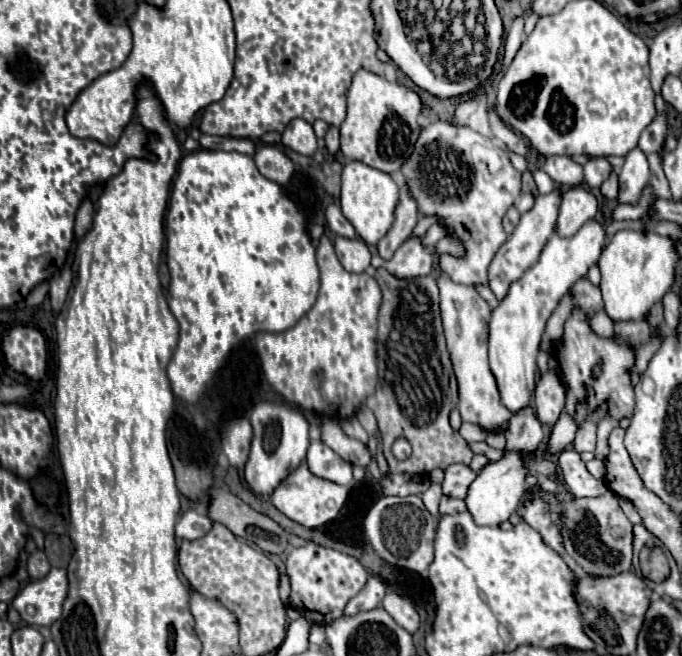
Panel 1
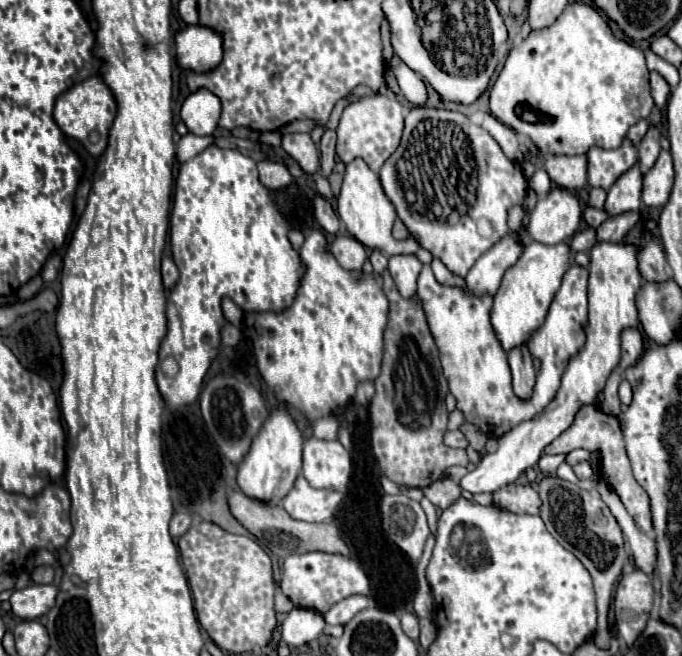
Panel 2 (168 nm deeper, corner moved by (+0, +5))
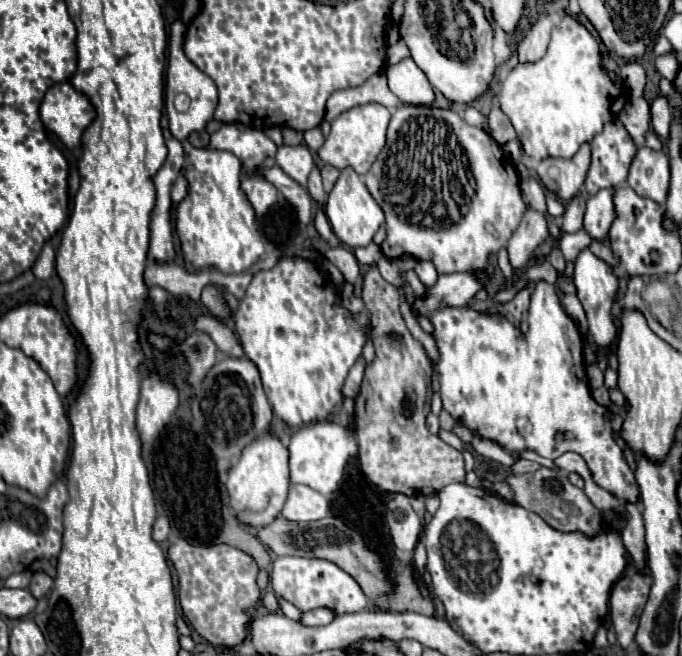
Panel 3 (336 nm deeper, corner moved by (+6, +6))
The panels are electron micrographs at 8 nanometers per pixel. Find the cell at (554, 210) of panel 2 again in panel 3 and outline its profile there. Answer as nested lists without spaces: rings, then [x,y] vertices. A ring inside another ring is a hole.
[[[527,208],[519,228],[513,232],[511,240],[507,242],[509,260],[513,268],[523,268],[535,250],[549,240],[549,218],[533,208]]]

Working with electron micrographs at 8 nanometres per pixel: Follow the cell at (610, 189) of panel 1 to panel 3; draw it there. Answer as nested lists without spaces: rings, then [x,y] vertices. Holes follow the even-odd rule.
[[[577,194],[569,204],[563,214],[563,232],[577,232],[583,228],[583,216],[585,216],[585,204],[587,196]]]

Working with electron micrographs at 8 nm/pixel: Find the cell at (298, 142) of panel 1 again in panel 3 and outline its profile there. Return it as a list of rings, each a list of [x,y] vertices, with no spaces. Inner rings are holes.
[[[281,144],[275,160],[277,160],[277,166],[281,166],[283,172],[287,172],[295,182],[307,186],[307,178],[313,168],[313,156],[305,144],[299,144],[299,146]]]

